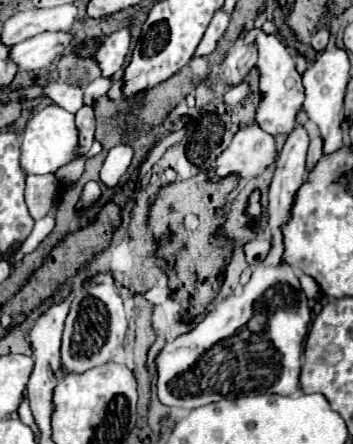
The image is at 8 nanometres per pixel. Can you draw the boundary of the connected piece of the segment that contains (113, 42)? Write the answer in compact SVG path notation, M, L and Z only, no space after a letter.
M124 27L109 35L102 42L102 46L96 52L96 60L98 60L98 66L102 68L102 76L112 76L114 72L118 72L124 66L130 40L130 30L128 27Z

